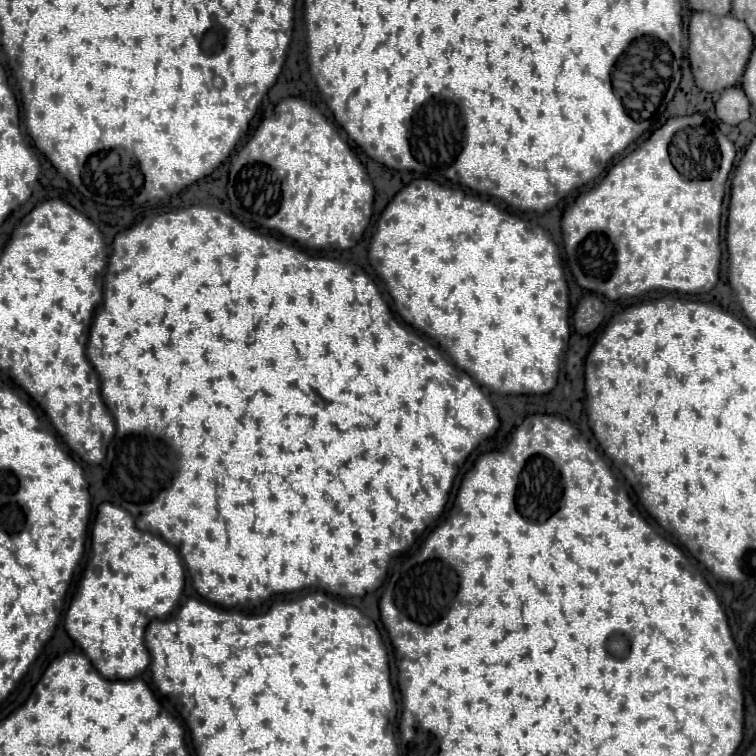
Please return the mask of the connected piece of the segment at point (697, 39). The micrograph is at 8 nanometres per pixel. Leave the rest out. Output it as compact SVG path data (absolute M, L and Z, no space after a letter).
M694 12L688 26L688 60L696 84L706 92L722 92L734 86L746 68L748 56L754 48L754 36L742 20L736 20L732 14L712 16L708 12Z

